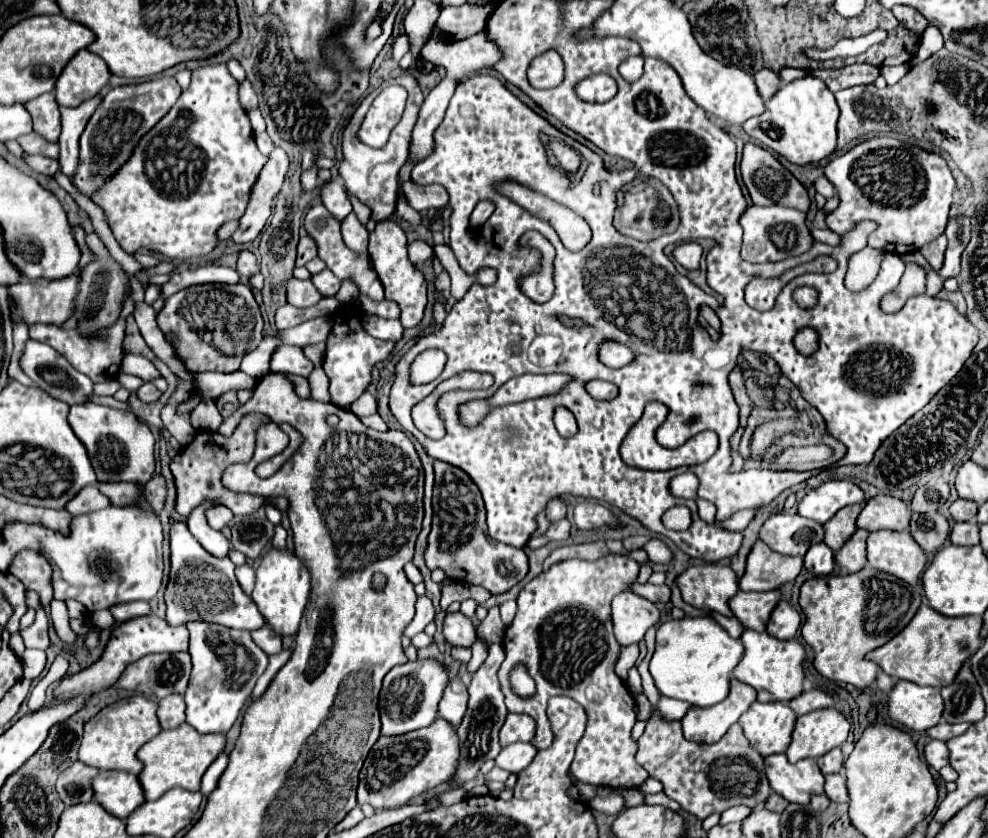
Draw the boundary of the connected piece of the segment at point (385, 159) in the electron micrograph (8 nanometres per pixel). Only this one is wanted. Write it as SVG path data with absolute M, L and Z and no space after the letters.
M402 75L398 79L398 83L402 83L410 93L408 97L412 97L412 103L406 105L406 111L404 111L404 117L400 119L400 123L392 129L390 133L390 139L384 147L380 149L368 149L366 145L362 145L358 139L356 139L356 131L358 129L344 129L342 133L342 161L338 165L338 173L344 181L344 187L350 195L358 197L366 207L370 207L372 211L372 219L378 223L378 221L384 221L386 217L390 217L394 213L394 207L396 207L396 199L398 199L398 171L402 169L402 165L406 163L408 159L408 149L410 149L410 133L412 133L412 127L414 127L414 121L418 117L418 109L422 107L422 91L416 83L416 79L412 75Z

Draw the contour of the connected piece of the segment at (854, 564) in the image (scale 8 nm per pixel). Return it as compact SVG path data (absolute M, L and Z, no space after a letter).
M858 529L846 541L846 545L836 553L836 563L846 573L856 573L866 565L866 537L868 537L868 531Z

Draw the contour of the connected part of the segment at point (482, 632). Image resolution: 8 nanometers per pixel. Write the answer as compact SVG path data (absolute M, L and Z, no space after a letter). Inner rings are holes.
M490 607L488 615L484 621L480 621L478 625L478 637L484 641L484 645L488 647L490 643L494 641L502 641L502 635L504 635L504 623L500 619L500 613L498 613L498 607Z

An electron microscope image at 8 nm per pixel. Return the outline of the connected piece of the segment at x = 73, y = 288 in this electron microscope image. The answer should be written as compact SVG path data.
M78 269L76 273L72 273L70 277L62 277L60 281L46 281L44 277L38 277L38 279L24 279L24 281L18 281L16 285L12 285L12 287L10 287L10 295L16 299L14 317L16 317L16 319L24 319L28 325L34 325L34 323L56 323L56 325L62 325L64 321L68 321L68 319L72 317L72 313L74 313L74 301L76 301L76 297L78 297L78 273L80 273L80 269Z

